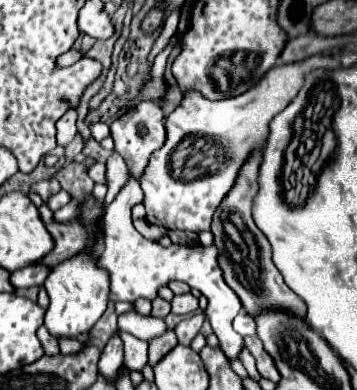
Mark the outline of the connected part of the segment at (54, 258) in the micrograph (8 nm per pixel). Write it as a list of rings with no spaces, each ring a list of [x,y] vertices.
[[[51,222],[45,226],[49,236],[53,238],[53,252],[49,252],[49,256],[43,256],[41,262],[47,268],[57,266],[61,260],[67,260],[69,256],[75,256],[77,252],[81,252],[85,248],[85,240],[87,240],[87,232],[85,228],[81,228],[81,224],[75,222],[67,222],[67,224],[57,224]]]

